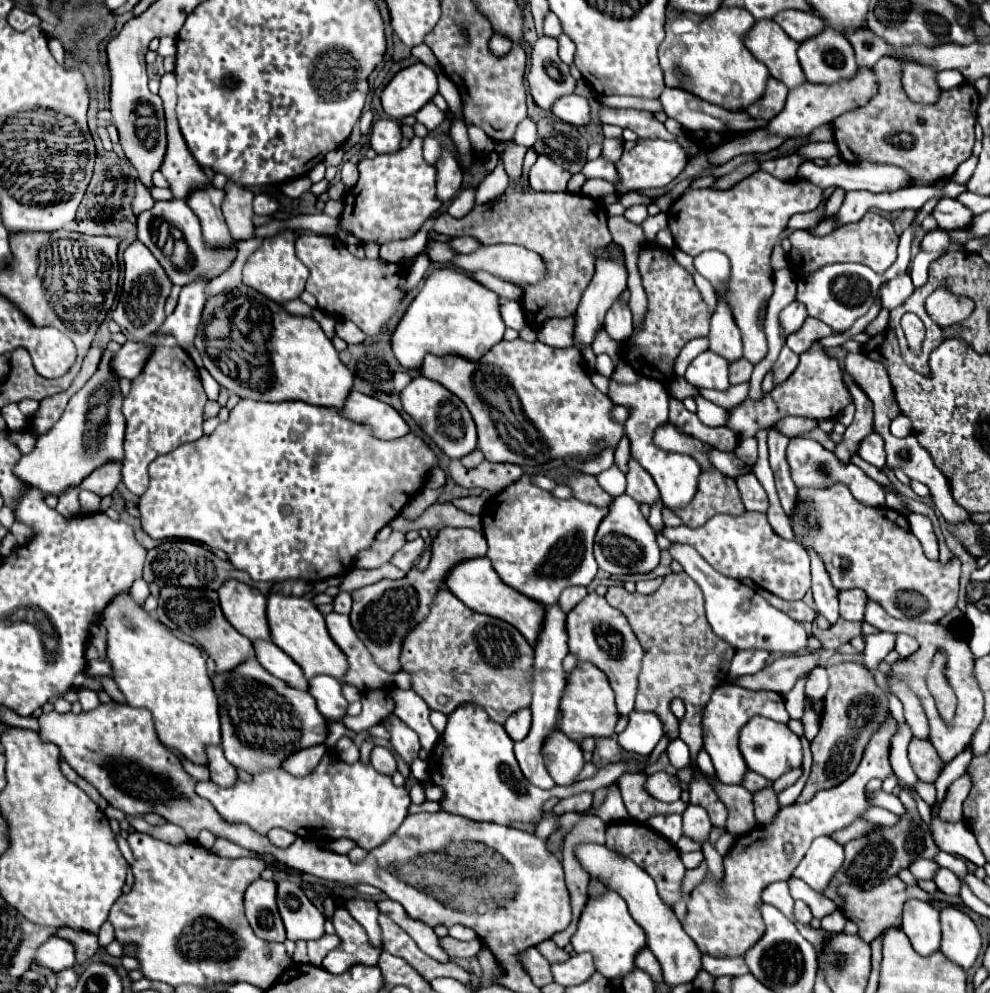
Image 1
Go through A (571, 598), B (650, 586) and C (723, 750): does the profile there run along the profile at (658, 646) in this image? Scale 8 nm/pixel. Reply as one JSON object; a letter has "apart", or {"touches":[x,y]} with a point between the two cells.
{"A":"apart","B":{"touches":[659,585]},"C":{"touches":[701,717]}}

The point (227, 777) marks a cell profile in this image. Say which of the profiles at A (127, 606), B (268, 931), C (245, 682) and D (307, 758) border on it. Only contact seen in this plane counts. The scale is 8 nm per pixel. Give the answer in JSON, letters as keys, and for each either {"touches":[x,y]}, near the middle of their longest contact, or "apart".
{"A":{"touches":[207,753]},"B":"apart","C":{"touches":[227,758]},"D":"apart"}

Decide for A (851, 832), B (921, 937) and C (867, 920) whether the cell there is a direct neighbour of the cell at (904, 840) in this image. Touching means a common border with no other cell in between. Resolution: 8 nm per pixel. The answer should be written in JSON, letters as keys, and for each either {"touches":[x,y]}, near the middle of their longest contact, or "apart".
{"A":{"touches":[861,837]},"B":"apart","C":{"touches":[859,888]}}

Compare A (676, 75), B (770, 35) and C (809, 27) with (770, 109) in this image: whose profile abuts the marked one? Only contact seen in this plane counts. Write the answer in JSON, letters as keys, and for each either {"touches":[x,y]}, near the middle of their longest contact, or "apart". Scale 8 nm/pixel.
{"A":{"touches":[761,97]},"B":{"touches":[781,82]},"C":"apart"}

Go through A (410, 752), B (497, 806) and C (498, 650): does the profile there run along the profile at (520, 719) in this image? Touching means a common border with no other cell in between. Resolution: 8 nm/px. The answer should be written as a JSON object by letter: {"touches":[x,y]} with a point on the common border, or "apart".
{"A":"apart","B":{"touches":[507,733]},"C":{"touches":[515,711]}}

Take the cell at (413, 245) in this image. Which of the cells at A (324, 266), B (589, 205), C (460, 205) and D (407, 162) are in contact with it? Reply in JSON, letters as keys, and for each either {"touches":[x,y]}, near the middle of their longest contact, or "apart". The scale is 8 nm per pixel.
{"A":{"touches":[391,262]},"B":{"touches":[433,221]},"C":"apart","D":{"touches":[410,236]}}

